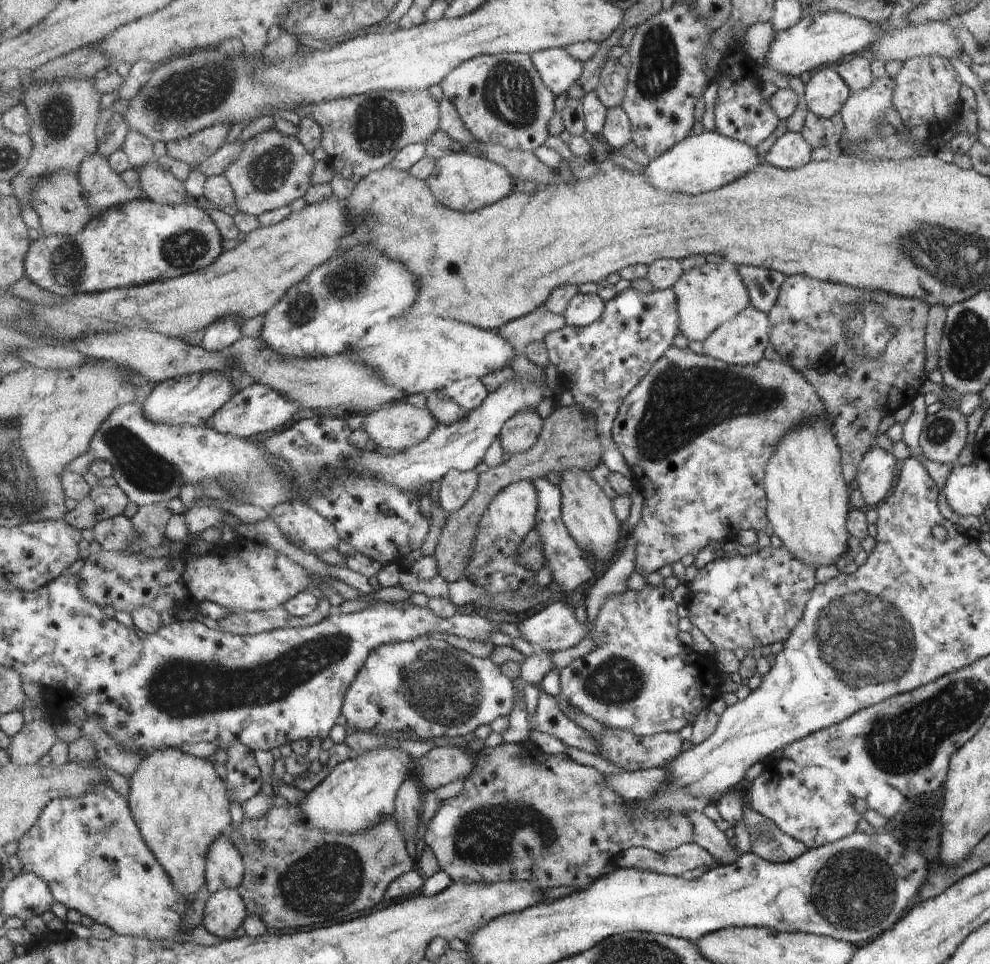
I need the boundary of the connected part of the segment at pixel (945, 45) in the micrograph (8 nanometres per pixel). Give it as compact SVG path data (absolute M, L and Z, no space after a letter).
M892 4L893 11L884 27L884 36L872 43L867 50L870 50L876 59L882 61L899 60L899 62L906 62L908 59L919 56L935 56L945 59L958 58L963 52L959 42L954 36L954 27L950 23L941 21L934 21L929 23L920 23L917 25L903 26L903 16L905 10L899 4Z

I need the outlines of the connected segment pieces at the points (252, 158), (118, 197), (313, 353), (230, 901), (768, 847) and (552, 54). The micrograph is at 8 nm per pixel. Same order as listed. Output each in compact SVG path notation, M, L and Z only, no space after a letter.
M273 128L249 139L242 146L241 155L223 175L235 192L237 210L259 217L288 207L298 198L305 200L309 188L313 187L311 172L315 161L315 156L302 143L298 133L285 136Z
M99 152L90 155L83 162L78 180L88 197L92 218L109 208L147 198L140 184L130 188Z
M358 245L347 253L334 256L330 262L313 270L308 279L290 289L284 299L264 315L259 337L275 355L281 357L317 359L339 355L347 348L357 348L361 336L367 336L377 324L403 318L409 304L417 300L417 292L417 282L403 264L383 258L375 248Z
M232 887L211 894L206 902L202 923L211 934L231 939L233 932L245 923L248 910L238 889Z
M741 804L743 824L751 841L750 853L771 863L785 863L799 857L807 848L781 832L771 820Z
M563 48L534 53L532 62L539 70L544 84L556 94L556 97L567 95L584 74L584 63Z

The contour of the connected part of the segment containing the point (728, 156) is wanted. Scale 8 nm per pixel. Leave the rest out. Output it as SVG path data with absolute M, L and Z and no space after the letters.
M705 130L697 136L689 136L665 155L653 159L644 174L657 184L657 188L665 188L669 192L679 190L685 194L701 194L730 184L761 164L765 164L764 156L762 162L755 147L723 137L714 130Z

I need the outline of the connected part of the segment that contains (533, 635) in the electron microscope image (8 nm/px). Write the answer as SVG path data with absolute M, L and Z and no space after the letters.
M575 601L572 604L553 602L540 612L519 623L524 638L534 648L551 653L577 646L583 638L589 638L595 622L579 622L575 616Z

